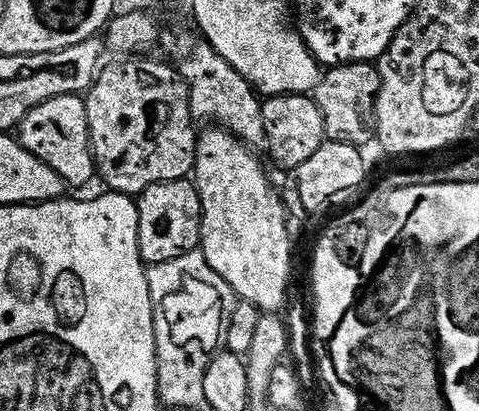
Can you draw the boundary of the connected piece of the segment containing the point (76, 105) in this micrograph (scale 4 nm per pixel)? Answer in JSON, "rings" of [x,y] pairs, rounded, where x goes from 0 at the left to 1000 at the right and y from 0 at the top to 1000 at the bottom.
{"rings":[[[123,224],[67,258],[35,309],[35,336],[63,375],[127,426],[142,455],[169,453],[200,431],[190,331],[182,324],[182,253],[163,226]]]}

